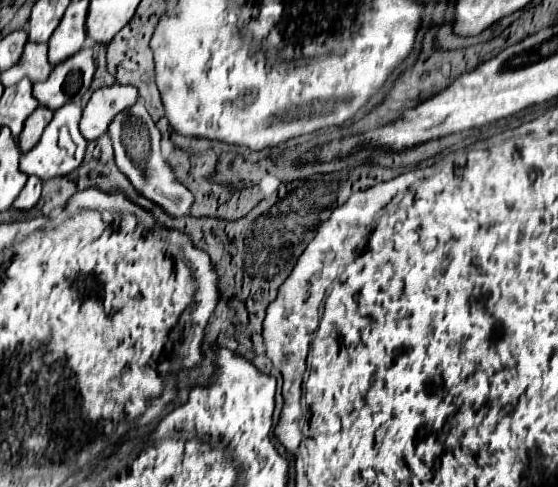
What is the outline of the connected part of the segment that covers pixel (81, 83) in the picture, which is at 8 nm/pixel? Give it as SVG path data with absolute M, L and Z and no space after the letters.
M82 49L56 65L46 81L34 83L34 97L40 105L50 107L52 111L70 101L80 103L82 95L90 87L94 71L94 51Z

